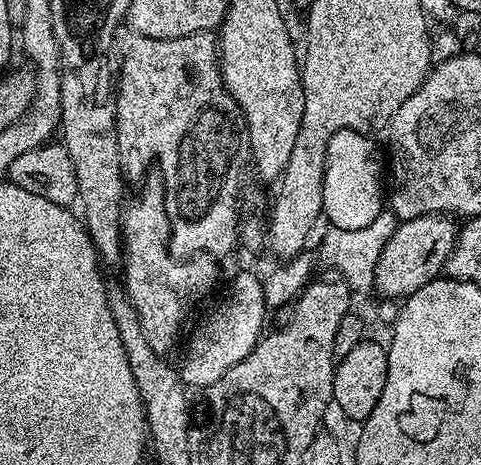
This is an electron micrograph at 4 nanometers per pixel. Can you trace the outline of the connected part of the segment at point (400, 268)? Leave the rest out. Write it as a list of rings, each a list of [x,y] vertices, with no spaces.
[[[426,214],[400,221],[381,252],[381,260],[377,260],[374,293],[379,293],[383,300],[406,300],[417,288],[425,288],[425,284],[440,277],[459,239],[460,227],[455,222],[454,217],[446,214]]]

